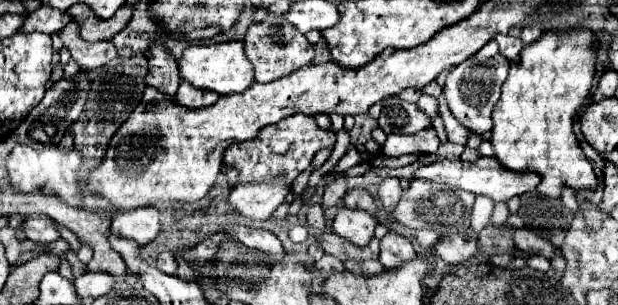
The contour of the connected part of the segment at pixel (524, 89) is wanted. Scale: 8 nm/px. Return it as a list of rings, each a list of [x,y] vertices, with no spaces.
[[[568,28],[558,32],[544,32],[538,40],[526,44],[520,52],[520,60],[510,64],[510,74],[506,82],[502,84],[502,96],[498,104],[494,106],[492,118],[492,144],[494,144],[494,156],[500,160],[502,166],[516,172],[538,172],[542,174],[542,184],[538,186],[538,192],[544,196],[560,196],[562,186],[570,186],[574,190],[580,188],[596,188],[596,174],[582,152],[582,146],[574,134],[574,122],[578,118],[578,112],[584,104],[584,100],[590,94],[594,76],[596,76],[596,58],[598,58],[598,38],[592,30],[584,28]]]

